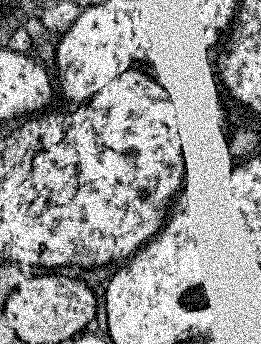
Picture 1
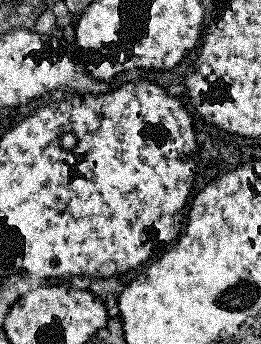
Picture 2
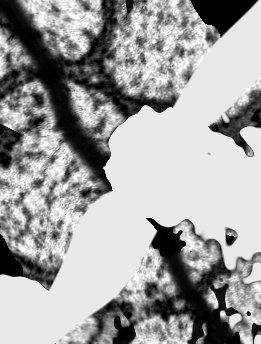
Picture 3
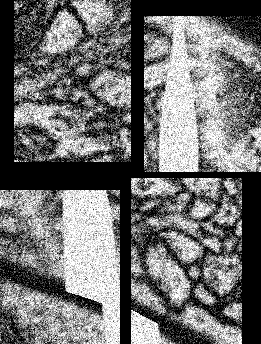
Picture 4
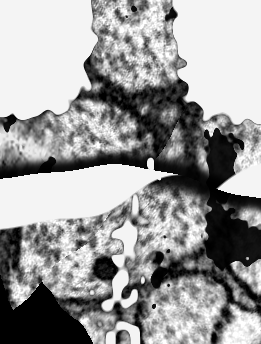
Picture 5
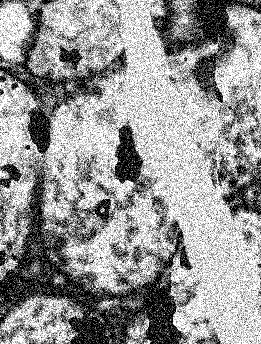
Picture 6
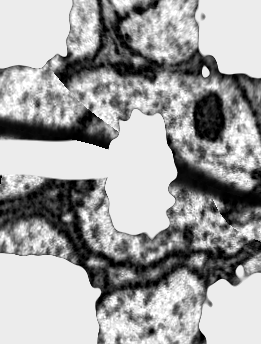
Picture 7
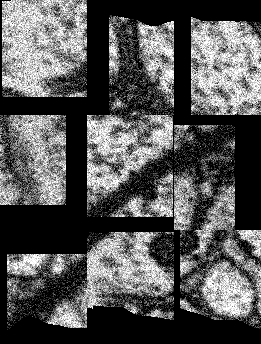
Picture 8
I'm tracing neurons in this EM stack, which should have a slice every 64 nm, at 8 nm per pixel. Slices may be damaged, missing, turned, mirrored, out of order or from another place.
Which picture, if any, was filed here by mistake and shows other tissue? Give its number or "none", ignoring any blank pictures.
4

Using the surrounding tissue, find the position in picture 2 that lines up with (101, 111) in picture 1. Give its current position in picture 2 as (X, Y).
(116, 120)

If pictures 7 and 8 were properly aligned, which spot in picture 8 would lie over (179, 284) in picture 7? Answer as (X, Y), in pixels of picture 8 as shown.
(3, 192)

